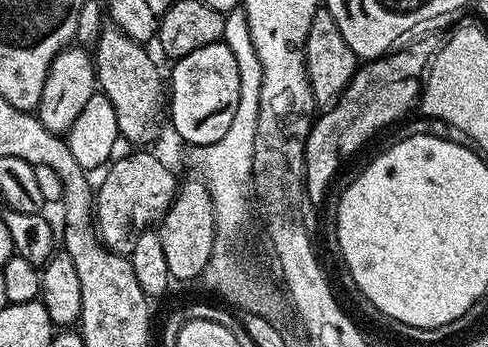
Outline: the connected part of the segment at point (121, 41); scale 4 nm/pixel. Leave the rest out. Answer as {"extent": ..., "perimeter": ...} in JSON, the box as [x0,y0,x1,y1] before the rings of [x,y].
{"extent":[95,25,163,147],"perimeter":[[[109,25],[95,44],[99,91],[114,105],[120,136],[135,147],[145,147],[157,137],[157,118],[163,115],[163,75],[157,72],[146,48]]]}

